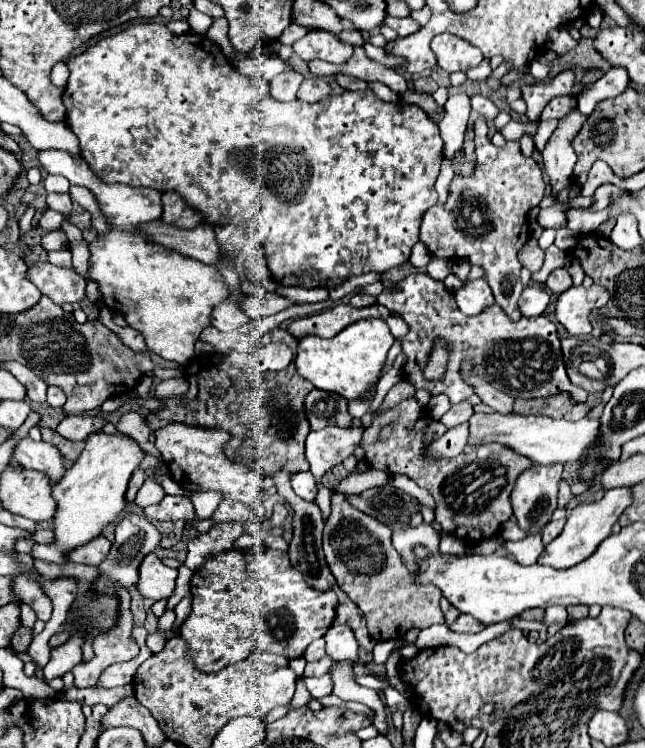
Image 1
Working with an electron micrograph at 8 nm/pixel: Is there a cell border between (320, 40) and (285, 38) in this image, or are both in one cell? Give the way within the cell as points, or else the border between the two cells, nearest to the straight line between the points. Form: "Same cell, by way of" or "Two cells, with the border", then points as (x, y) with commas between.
Two cells, with the border (292, 46), (294, 45), (294, 43), (296, 43), (296, 41), (299, 41), (300, 39), (302, 39), (302, 37), (305, 37), (308, 34), (309, 30)

